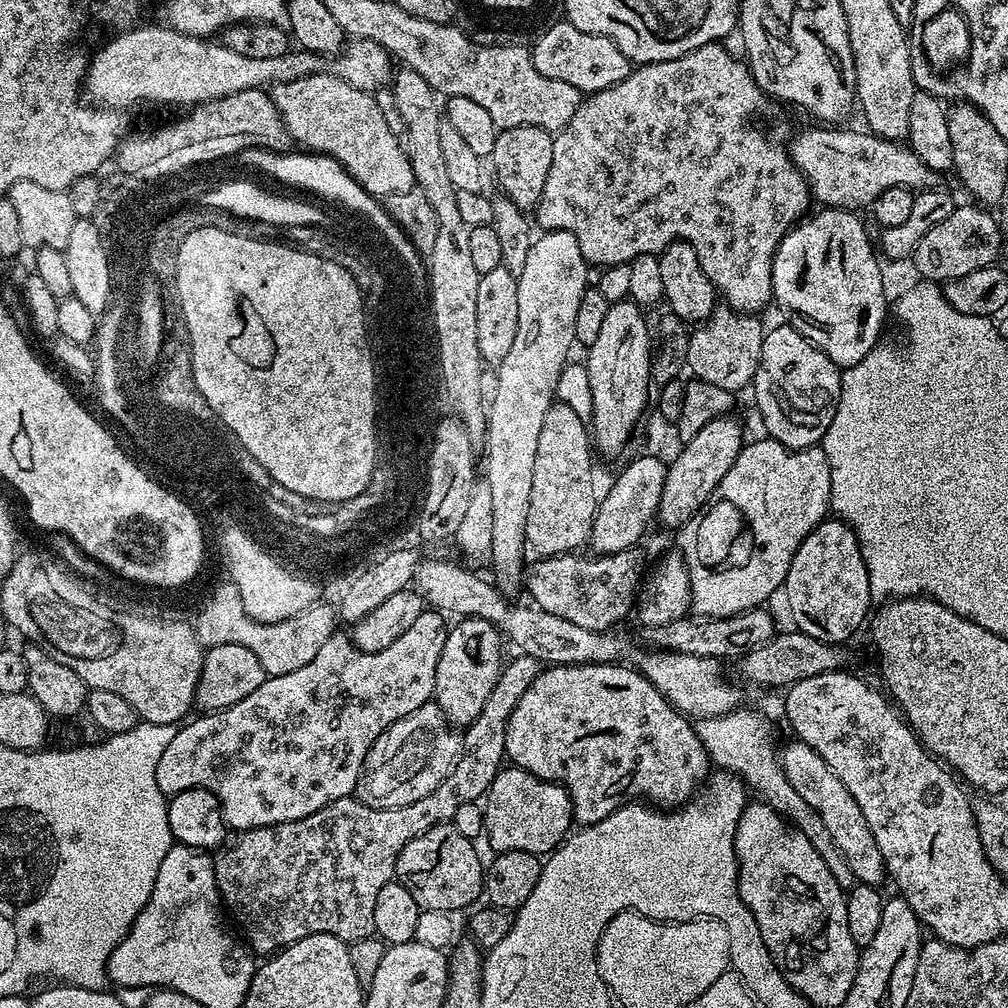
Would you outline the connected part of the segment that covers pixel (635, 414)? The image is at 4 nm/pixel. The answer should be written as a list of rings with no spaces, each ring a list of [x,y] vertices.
[[[633,299],[609,304],[602,330],[587,349],[586,369],[590,378],[590,440],[595,451],[604,456],[620,456],[636,423],[641,423],[648,404],[648,388],[652,374],[652,355],[646,334],[645,313]]]

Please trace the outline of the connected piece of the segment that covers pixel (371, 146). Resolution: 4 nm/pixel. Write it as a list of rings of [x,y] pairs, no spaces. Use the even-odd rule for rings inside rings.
[[[321,70],[288,84],[275,85],[270,95],[297,145],[305,144],[303,147],[313,153],[331,156],[372,196],[386,198],[416,187],[408,153],[398,146],[398,138],[390,134],[373,93],[355,89],[342,77]]]

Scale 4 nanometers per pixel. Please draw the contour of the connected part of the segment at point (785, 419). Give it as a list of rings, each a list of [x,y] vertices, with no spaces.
[[[780,322],[777,328],[769,327],[764,334],[762,354],[758,358],[758,370],[750,385],[750,392],[756,395],[756,408],[760,411],[760,420],[769,437],[786,445],[790,450],[811,448],[819,445],[824,439],[830,422],[834,422],[834,414],[840,401],[841,369],[818,346],[809,342],[791,324]]]

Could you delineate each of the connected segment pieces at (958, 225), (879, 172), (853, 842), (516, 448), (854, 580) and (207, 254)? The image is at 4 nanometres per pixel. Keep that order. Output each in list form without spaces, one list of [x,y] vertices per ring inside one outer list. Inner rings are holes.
[[[975,203],[958,206],[950,214],[950,218],[946,218],[942,222],[938,222],[928,231],[926,238],[922,238],[922,242],[918,242],[914,253],[914,261],[916,260],[916,268],[921,272],[923,279],[928,282],[951,282],[962,278],[966,274],[974,274],[974,270],[979,268],[987,268],[997,263],[996,259],[1001,259],[1001,229],[1000,221],[995,215],[991,216],[989,209],[984,206],[977,206]]]
[[[814,126],[809,127],[808,131],[808,164],[812,164],[812,168],[804,171],[813,193],[816,192],[820,196],[824,196],[823,203],[830,208],[843,208],[845,210],[861,210],[871,206],[878,194],[882,194],[882,190],[890,190],[894,186],[901,184],[904,188],[913,190],[932,190],[937,187],[936,179],[938,173],[930,166],[926,166],[922,162],[922,158],[918,158],[918,154],[912,152],[911,147],[905,146],[903,143],[895,140],[885,140],[884,138],[863,132],[836,132],[832,126]]]
[[[797,740],[790,742],[780,752],[787,781],[801,795],[802,800],[818,812],[823,825],[830,833],[831,840],[841,850],[842,858],[846,858],[846,866],[850,866],[856,881],[873,886],[883,885],[883,880],[886,880],[886,865],[882,858],[882,850],[879,850],[878,844],[874,841],[873,831],[870,830],[866,816],[859,809],[858,802],[816,750]]]
[[[564,230],[545,231],[540,235],[533,239],[526,264],[516,278],[518,331],[514,334],[514,342],[506,353],[506,358],[502,358],[495,369],[498,391],[494,404],[486,410],[486,431],[482,437],[485,452],[483,483],[490,492],[490,508],[493,511],[488,550],[490,561],[492,560],[490,580],[505,598],[519,597],[516,595],[522,592],[526,584],[526,514],[530,514],[530,485],[534,479],[534,454],[538,451],[538,434],[542,434],[542,421],[557,399],[556,387],[569,361],[568,351],[576,344],[574,318],[578,314],[578,302],[582,302],[582,294],[590,287],[590,265],[582,258],[582,250],[578,250],[578,240]]]
[[[826,518],[812,533],[804,539],[802,546],[794,554],[794,562],[790,562],[790,570],[784,579],[782,596],[788,599],[788,612],[799,631],[810,634],[810,638],[818,638],[827,644],[844,644],[859,630],[865,627],[869,619],[868,607],[874,604],[870,594],[870,578],[866,570],[866,562],[860,553],[860,543],[850,525],[842,520]]]
[[[203,228],[199,234],[192,236],[192,241],[185,245],[184,252],[178,254],[178,298],[185,301],[185,313],[187,324],[192,324],[192,335],[194,337],[194,378],[200,381],[200,389],[203,396],[208,396],[208,401],[214,405],[216,412],[224,415],[225,426],[229,429],[238,444],[244,447],[250,455],[252,455],[258,463],[260,463],[266,471],[272,476],[274,482],[278,482],[286,489],[300,494],[309,500],[323,501],[325,503],[337,503],[340,500],[354,498],[356,495],[362,494],[370,482],[371,475],[374,474],[375,468],[375,448],[376,438],[370,427],[370,369],[368,366],[368,354],[362,354],[362,338],[360,337],[360,316],[363,310],[364,297],[362,290],[356,284],[351,273],[341,266],[335,259],[325,258],[314,253],[303,252],[295,246],[287,246],[284,244],[272,245],[268,240],[236,240],[236,236],[232,232],[218,232],[214,228]]]

